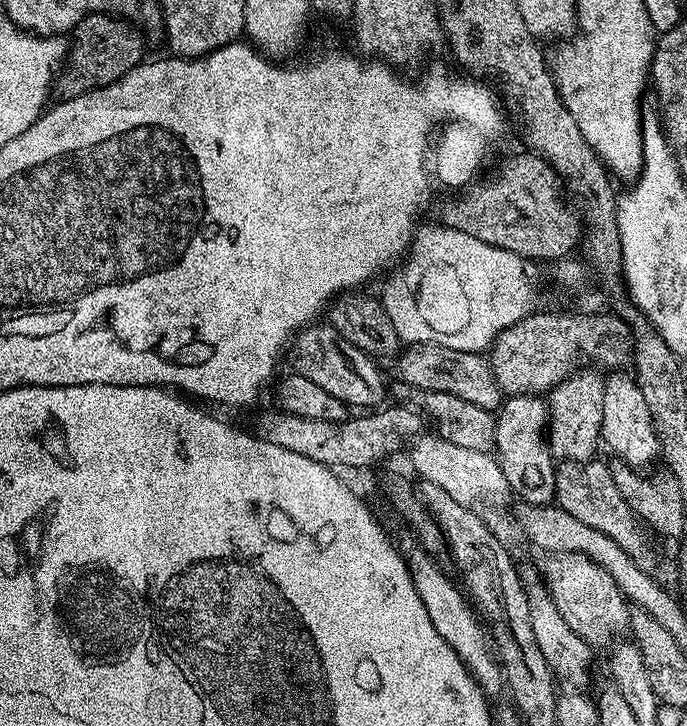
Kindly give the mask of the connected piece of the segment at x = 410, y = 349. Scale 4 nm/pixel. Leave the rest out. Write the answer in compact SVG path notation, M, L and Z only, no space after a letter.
M413 344L405 347L395 357L396 372L399 383L420 388L423 392L442 390L446 394L454 394L454 398L466 398L466 402L474 402L489 410L499 409L502 393L492 373L487 359L478 352L459 352L450 346L437 344Z

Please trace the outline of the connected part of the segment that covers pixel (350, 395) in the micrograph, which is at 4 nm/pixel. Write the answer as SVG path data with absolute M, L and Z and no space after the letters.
M313 322L307 328L300 329L291 341L291 371L302 378L310 378L310 382L322 386L322 390L334 394L334 398L338 398L353 409L372 410L383 405L386 384L384 388L384 380L376 369L377 361L358 346L346 342L346 338L342 338L331 323L320 323Z

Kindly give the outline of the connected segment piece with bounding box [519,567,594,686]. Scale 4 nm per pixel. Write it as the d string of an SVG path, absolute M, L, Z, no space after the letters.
M521 567L519 573L526 590L526 602L530 602L530 626L534 626L534 638L538 642L538 650L542 650L542 658L546 658L557 681L568 686L584 686L588 680L588 671L592 668L593 645L588 644L564 621L558 606L554 606L543 575L537 569L535 572L532 568Z

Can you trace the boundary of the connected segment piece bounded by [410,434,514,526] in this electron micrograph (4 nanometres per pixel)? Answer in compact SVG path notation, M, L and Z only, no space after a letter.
M421 434L410 444L412 468L420 475L419 479L434 482L436 489L450 494L458 506L466 506L466 510L482 517L485 524L496 526L504 514L506 516L510 508L509 501L514 496L506 474L500 469L499 460L492 452L466 450L466 446L454 446L454 442L446 442L439 434L428 435Z

